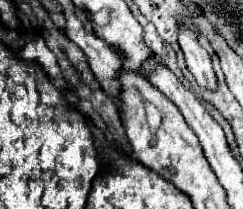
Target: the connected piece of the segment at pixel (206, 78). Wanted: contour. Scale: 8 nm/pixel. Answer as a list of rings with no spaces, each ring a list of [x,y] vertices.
[[[180,26],[180,28],[178,28],[178,44],[180,44],[182,52],[184,52],[186,66],[188,66],[188,70],[194,74],[196,82],[198,82],[202,88],[214,90],[214,86],[216,86],[216,76],[214,76],[214,70],[212,70],[210,54],[198,44],[194,32],[186,30],[186,26]]]

